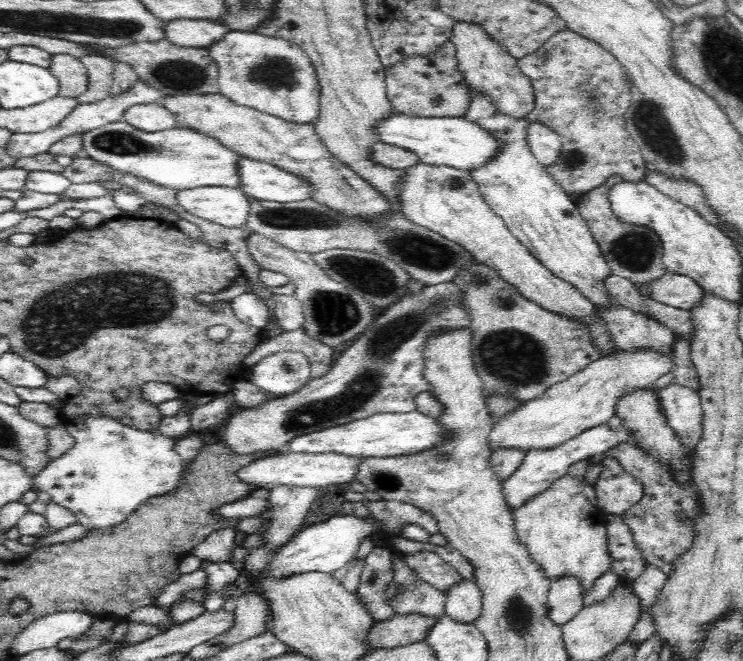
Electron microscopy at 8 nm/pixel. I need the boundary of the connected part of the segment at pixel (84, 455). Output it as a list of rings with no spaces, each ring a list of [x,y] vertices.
[[[84,414],[65,418],[64,425],[75,438],[75,445],[62,456],[53,459],[33,479],[41,492],[52,497],[76,516],[77,522],[89,529],[111,527],[126,520],[146,500],[174,493],[182,484],[182,472],[186,463],[174,448],[176,440],[162,434],[160,429],[145,431],[129,427],[110,416]]]

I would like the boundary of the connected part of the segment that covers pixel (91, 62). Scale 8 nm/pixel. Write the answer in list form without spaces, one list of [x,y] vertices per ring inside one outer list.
[[[88,54],[79,59],[86,67],[89,81],[87,91],[77,96],[78,102],[90,104],[111,96],[110,89],[115,62],[101,54]]]

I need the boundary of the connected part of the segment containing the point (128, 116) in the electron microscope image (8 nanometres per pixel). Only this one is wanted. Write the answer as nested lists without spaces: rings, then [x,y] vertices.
[[[160,102],[134,104],[125,110],[123,120],[144,132],[160,132],[179,127],[176,117]]]

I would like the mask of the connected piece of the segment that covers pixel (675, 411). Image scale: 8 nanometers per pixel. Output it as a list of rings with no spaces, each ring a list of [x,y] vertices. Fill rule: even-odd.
[[[673,383],[659,388],[657,397],[667,423],[683,441],[683,446],[694,450],[703,435],[703,410],[699,391]]]

